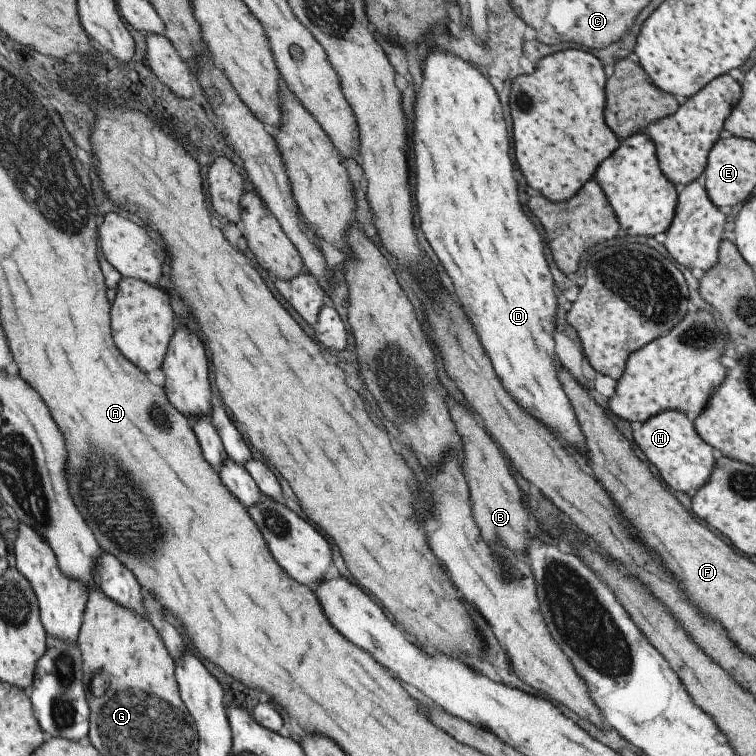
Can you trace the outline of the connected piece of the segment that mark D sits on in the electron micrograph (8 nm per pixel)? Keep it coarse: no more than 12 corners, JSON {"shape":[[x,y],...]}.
{"shape":[[434,48],[420,228],[504,388],[568,446],[556,294],[500,98]]}

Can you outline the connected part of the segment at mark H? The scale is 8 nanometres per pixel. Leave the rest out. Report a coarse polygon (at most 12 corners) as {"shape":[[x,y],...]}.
{"shape":[[667,410],[633,432],[674,490],[700,490],[717,451]]}

